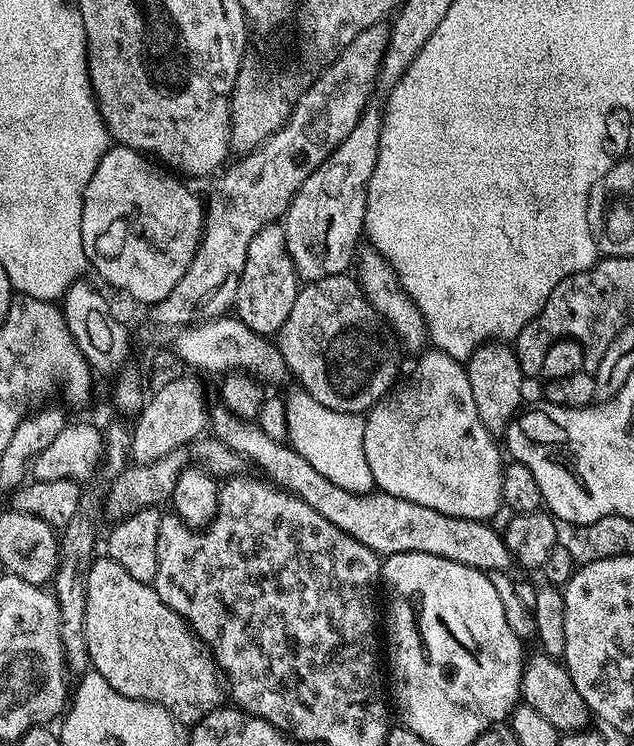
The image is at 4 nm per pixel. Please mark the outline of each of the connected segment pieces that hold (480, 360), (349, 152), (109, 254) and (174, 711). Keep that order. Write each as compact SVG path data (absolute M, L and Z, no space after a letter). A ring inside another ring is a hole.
M489 340L487 344L478 346L474 354L466 362L470 391L474 394L474 406L478 406L478 418L482 418L482 426L491 432L493 437L500 438L507 433L508 423L521 411L520 399L524 396L526 377L518 366L516 349L511 343Z
M365 110L358 126L350 130L348 137L302 182L298 194L290 202L282 217L286 234L286 246L301 281L311 282L339 276L353 267L357 255L356 243L362 240L364 211L368 197L368 183L374 174L380 149L379 111Z
M112 146L109 147L108 153L105 154L102 160L98 162L98 168L94 170L94 174L84 191L82 242L84 243L84 252L88 255L91 267L93 269L96 267L97 274L106 283L113 284L118 291L125 292L128 296L133 296L138 303L144 304L143 306L151 306L162 302L162 298L166 298L166 294L170 294L170 290L174 290L174 286L178 286L178 282L186 274L186 270L190 266L197 248L200 247L200 233L204 231L204 208L202 200L199 200L183 182L185 183L183 179L177 178L167 167L153 162L145 153L137 152L134 148Z
M107 554L93 559L92 565L88 568L88 601L86 602L86 614L84 615L84 629L86 630L88 662L95 672L102 674L102 678L106 678L106 682L110 682L110 686L114 686L114 690L118 690L118 694L126 694L128 698L149 700L158 706L162 706L172 715L172 719L176 721L177 725L184 726L185 724L185 726L191 726L196 724L202 718L206 718L206 714L210 714L215 708L219 708L225 703L226 681L220 667L217 666L211 652L204 647L204 642L199 640L193 633L191 624L187 624L177 612L170 610L170 606L166 606L166 602L162 602L162 598L158 598L158 594L152 584L138 582L138 578L134 578L129 572L122 570L122 566L118 566L118 562L111 560Z

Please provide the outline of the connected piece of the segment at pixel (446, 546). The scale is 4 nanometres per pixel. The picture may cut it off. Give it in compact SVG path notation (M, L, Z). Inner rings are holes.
M216 406L211 409L210 432L215 439L222 441L226 446L230 446L230 450L237 452L247 463L249 460L250 463L257 464L265 472L263 475L275 487L291 492L302 502L306 502L306 506L318 510L318 514L322 514L322 518L326 518L326 522L334 522L334 526L338 526L338 530L350 534L355 540L362 542L368 549L381 557L402 554L403 552L434 554L438 558L450 558L450 562L462 562L462 566L479 568L480 571L486 573L492 570L508 570L513 567L514 561L504 537L497 529L495 532L491 528L493 526L491 523L483 520L471 520L470 518L454 518L450 514L430 510L430 506L418 506L418 502L406 502L406 498L394 498L379 490L373 490L367 494L342 490L340 486L334 486L334 482L322 478L322 474L318 474L318 470L314 470L314 466L310 466L310 462L306 462L306 458L302 458L302 454L295 452L291 444L270 438L263 432L259 424L251 420L240 420L233 412L228 411L223 406Z

